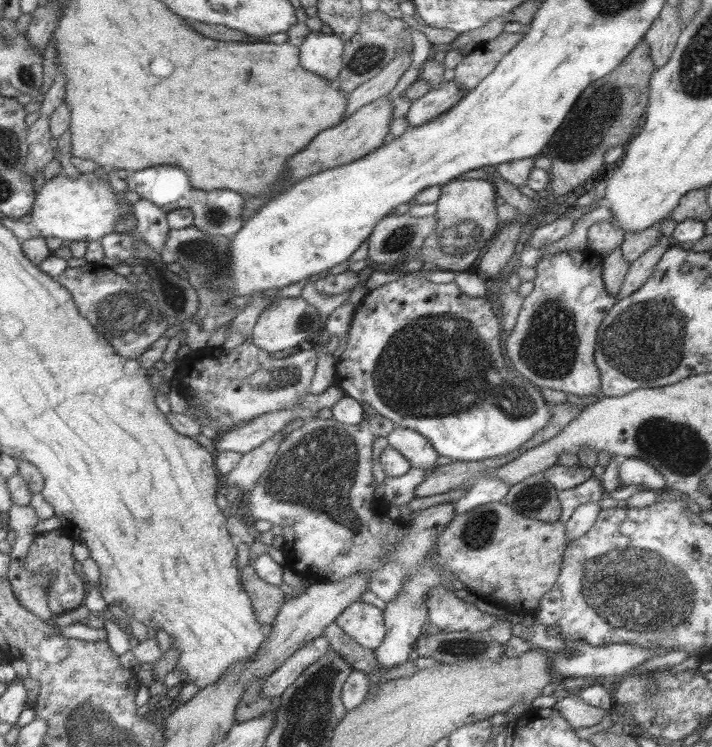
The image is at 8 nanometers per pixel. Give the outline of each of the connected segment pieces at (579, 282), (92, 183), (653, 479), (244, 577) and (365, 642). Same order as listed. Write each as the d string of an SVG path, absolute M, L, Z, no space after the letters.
M562 250L545 253L535 263L533 288L522 299L511 332L503 340L509 368L538 388L551 388L575 396L593 394L600 397L600 376L594 363L596 332L603 317L615 304L615 298L605 290L602 279L602 257L593 250Z
M92 171L81 173L77 178L57 174L45 181L39 192L34 195L30 214L31 224L39 230L41 237L87 243L112 233L116 220L122 218L128 210L132 211L132 205L127 199Z
M624 457L618 464L618 476L623 486L641 486L643 489L666 490L663 476L637 457Z
M249 563L241 569L240 582L241 589L249 595L257 624L264 624L265 626L271 624L277 614L278 607L288 597L282 593L279 587L261 581Z
M360 600L347 606L334 622L359 646L369 650L379 646L386 631L382 611Z

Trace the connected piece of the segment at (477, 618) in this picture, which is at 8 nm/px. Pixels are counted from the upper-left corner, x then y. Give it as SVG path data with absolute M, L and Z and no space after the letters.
M437 586L428 592L426 607L427 622L445 632L485 631L496 619L491 614L481 612L474 604L461 600L443 586Z

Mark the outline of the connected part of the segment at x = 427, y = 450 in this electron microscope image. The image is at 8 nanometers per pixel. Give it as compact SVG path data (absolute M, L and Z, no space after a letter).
M395 426L386 439L388 446L397 450L409 463L410 468L431 472L438 466L438 455L433 446L414 430Z

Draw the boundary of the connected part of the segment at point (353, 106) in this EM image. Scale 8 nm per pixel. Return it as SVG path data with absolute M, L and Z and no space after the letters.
M411 50L396 54L372 79L362 82L358 88L347 93L347 106L342 119L351 116L361 107L388 95L397 79L407 70L411 62Z

